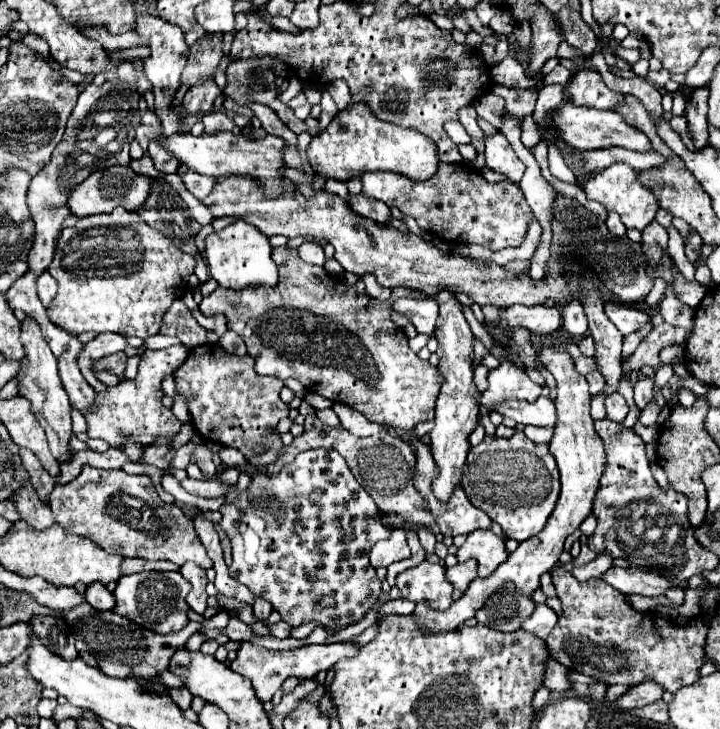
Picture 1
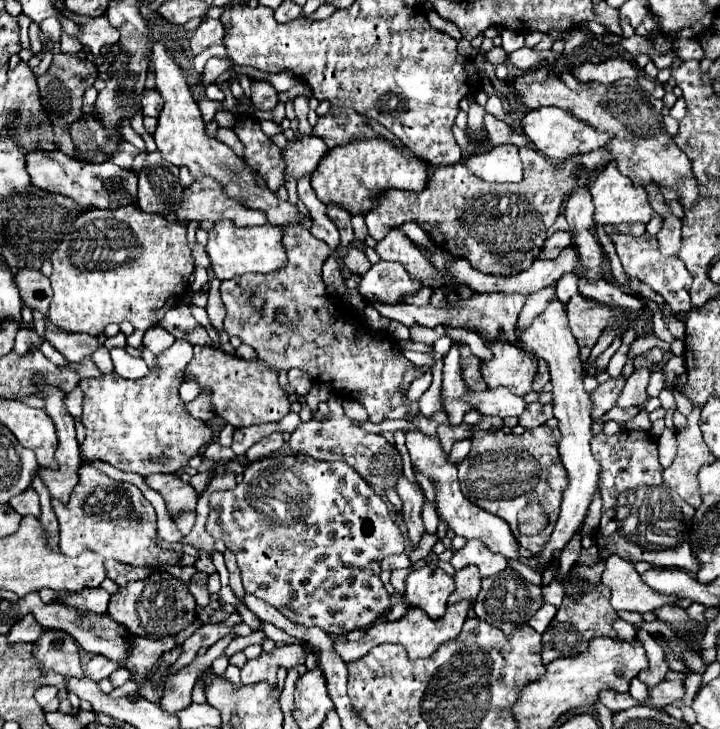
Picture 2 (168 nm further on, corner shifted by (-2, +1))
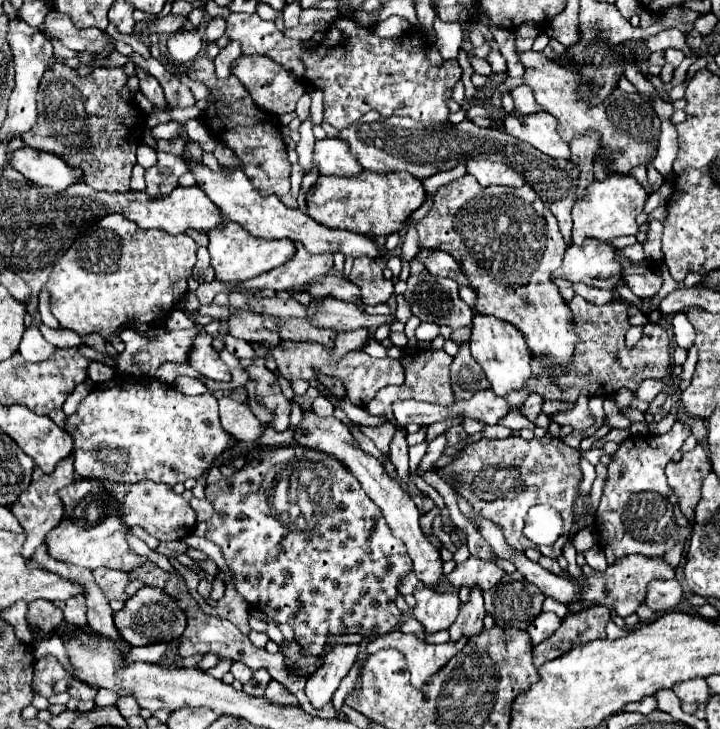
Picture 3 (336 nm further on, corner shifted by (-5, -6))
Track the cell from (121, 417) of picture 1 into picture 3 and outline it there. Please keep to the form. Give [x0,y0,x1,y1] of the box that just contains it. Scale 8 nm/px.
[64,375,228,487]

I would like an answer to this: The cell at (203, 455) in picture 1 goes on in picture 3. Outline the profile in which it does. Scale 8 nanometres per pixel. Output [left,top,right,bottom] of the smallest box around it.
[190,499,214,521]

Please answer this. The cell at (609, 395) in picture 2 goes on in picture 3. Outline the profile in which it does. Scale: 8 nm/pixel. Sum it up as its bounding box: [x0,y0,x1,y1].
[550,395,594,429]

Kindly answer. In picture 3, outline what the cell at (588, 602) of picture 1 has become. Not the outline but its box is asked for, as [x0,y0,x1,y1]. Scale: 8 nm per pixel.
[532,605,610,667]

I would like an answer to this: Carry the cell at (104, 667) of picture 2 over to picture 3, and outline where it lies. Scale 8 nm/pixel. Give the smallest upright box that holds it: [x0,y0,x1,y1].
[125,643,168,663]

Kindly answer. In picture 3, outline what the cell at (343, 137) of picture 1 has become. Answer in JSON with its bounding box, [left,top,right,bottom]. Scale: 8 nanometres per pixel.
[306,173,426,235]

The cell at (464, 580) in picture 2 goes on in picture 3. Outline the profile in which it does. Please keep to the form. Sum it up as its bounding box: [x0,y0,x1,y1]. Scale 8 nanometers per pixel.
[450,589,486,641]

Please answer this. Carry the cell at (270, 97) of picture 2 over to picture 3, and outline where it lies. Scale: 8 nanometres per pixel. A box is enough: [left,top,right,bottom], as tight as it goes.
[232,55,306,115]

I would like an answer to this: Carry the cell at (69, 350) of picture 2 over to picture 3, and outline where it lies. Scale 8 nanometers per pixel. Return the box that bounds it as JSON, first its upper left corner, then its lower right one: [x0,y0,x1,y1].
[18,325,56,363]

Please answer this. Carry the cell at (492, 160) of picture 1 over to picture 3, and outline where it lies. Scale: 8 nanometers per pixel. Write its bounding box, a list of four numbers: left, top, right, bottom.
[466,159,524,187]

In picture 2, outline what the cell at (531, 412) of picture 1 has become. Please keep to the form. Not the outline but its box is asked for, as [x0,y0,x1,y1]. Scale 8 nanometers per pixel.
[465,388,527,418]

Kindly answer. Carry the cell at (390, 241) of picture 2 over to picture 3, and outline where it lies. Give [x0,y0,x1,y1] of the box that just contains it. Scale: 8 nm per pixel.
[404,261,472,329]

